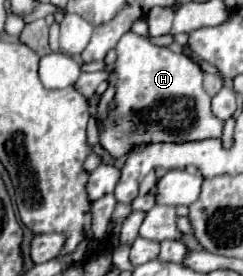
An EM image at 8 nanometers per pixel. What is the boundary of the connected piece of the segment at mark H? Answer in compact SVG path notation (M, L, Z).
M127 32L121 36L111 84L117 88L115 116L105 116L107 130L99 132L101 146L115 158L129 148L149 142L183 142L217 138L223 120L211 110L211 96L203 88L203 70L185 54L155 46L151 40Z

